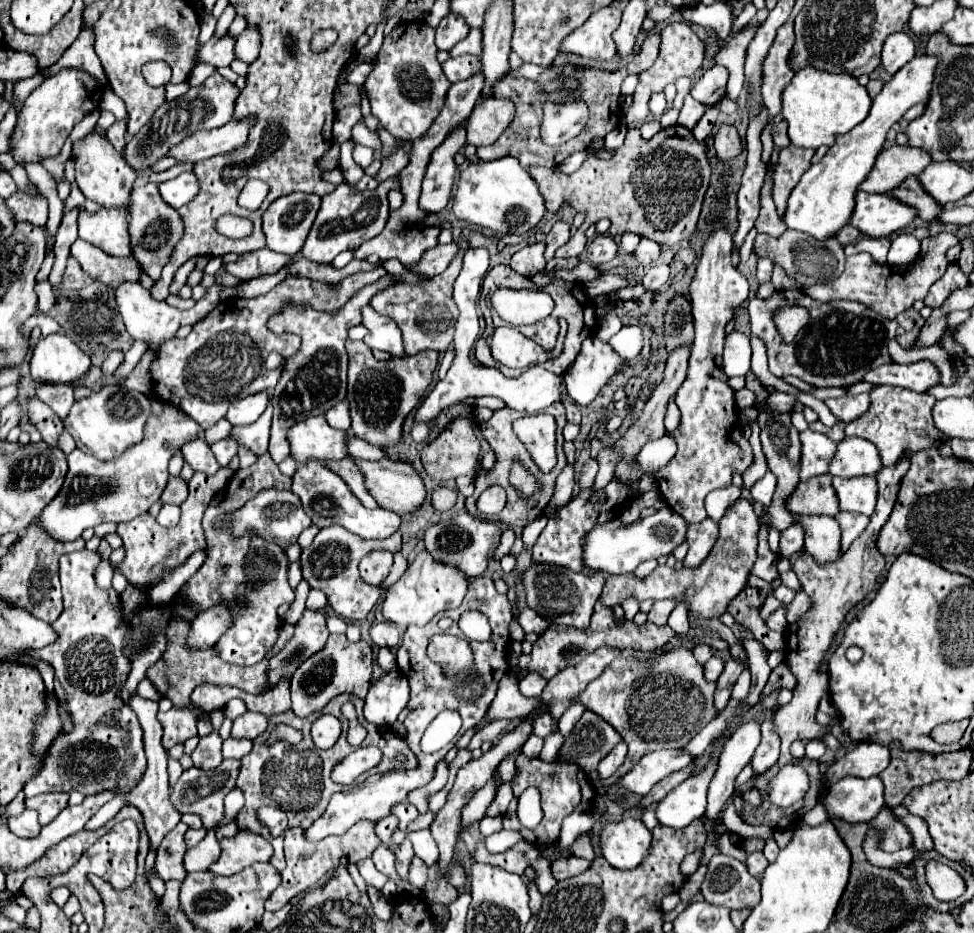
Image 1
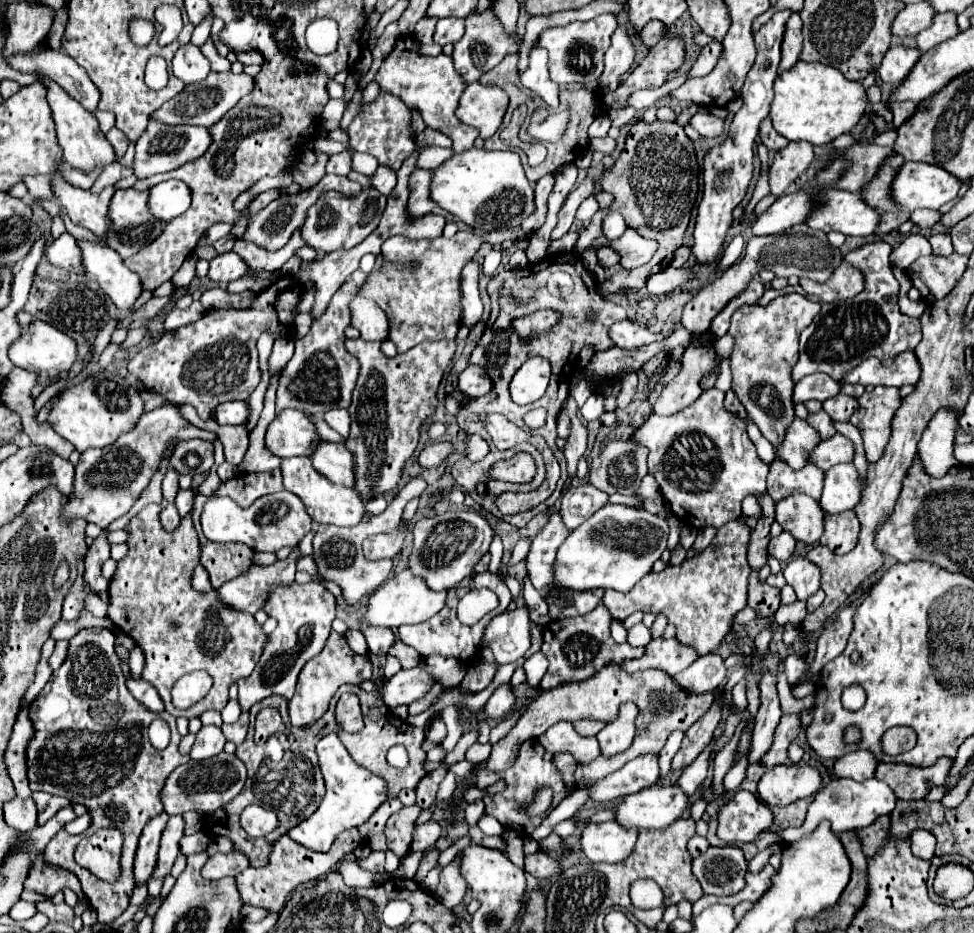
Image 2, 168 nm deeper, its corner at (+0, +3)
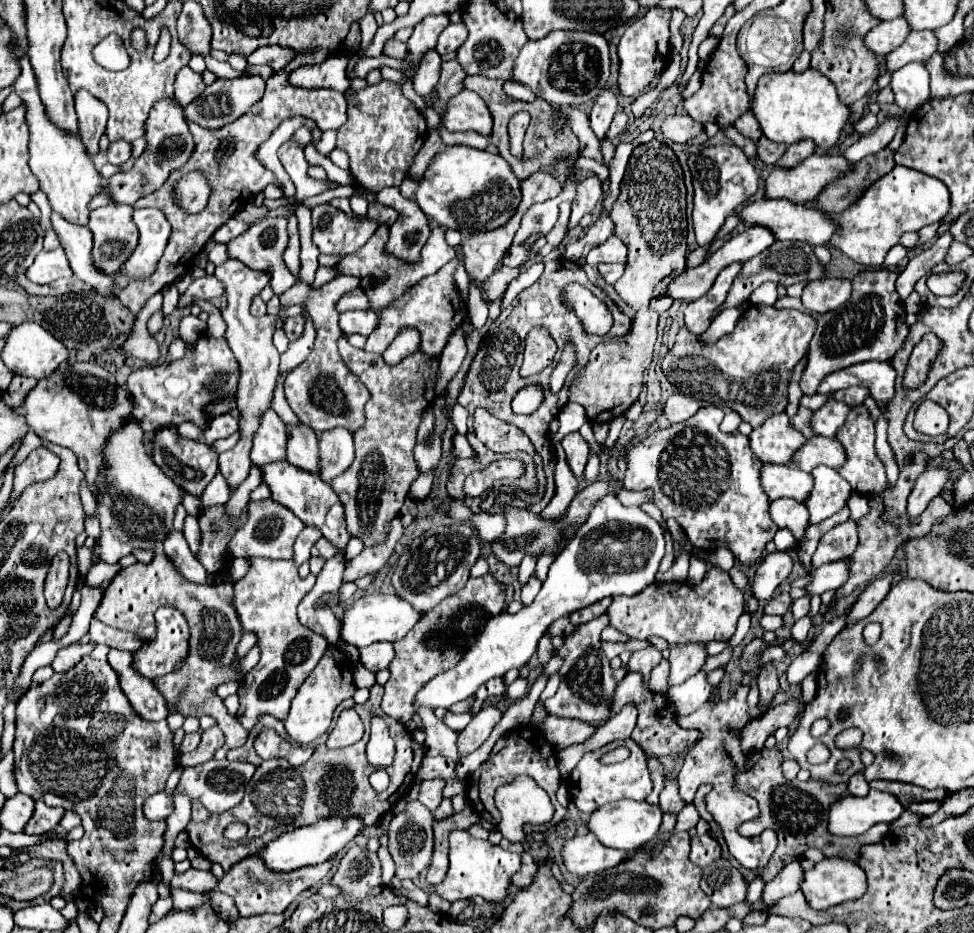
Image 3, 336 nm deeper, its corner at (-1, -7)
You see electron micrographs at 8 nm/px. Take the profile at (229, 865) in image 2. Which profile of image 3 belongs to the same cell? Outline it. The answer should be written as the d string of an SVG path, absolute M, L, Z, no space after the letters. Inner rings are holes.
M189 869L185 873L175 873L171 883L171 889L185 889L185 891L197 891L197 893L207 893L209 889L217 887L217 879L213 877L211 871L201 871L201 869Z

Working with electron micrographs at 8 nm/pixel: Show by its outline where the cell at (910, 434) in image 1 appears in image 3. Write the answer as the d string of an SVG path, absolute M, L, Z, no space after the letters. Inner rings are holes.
M865 405L855 407L855 409L849 411L847 421L843 423L843 427L839 427L839 433L835 433L835 439L843 445L845 457L847 457L845 465L839 467L839 473L851 485L851 489L857 491L857 493L863 493L863 495L881 493L885 483L887 483L887 477L885 477L883 463L875 455L875 447L873 447L873 443L875 443L875 425L873 425Z

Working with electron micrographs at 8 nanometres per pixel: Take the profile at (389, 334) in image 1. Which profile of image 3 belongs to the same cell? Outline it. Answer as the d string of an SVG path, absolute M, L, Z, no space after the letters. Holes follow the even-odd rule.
M345 311L341 313L339 327L345 335L351 333L361 333L361 335L371 335L375 329L377 317L373 311Z

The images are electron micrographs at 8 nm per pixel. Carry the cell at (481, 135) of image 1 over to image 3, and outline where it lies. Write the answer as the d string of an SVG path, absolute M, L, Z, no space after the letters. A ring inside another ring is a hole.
M463 89L461 93L457 93L455 97L451 97L447 101L443 125L449 131L473 129L473 131L489 137L493 119L491 119L491 113L489 113L485 101L477 93Z

